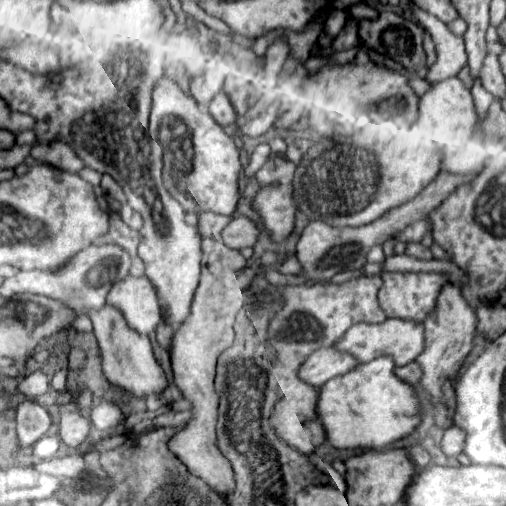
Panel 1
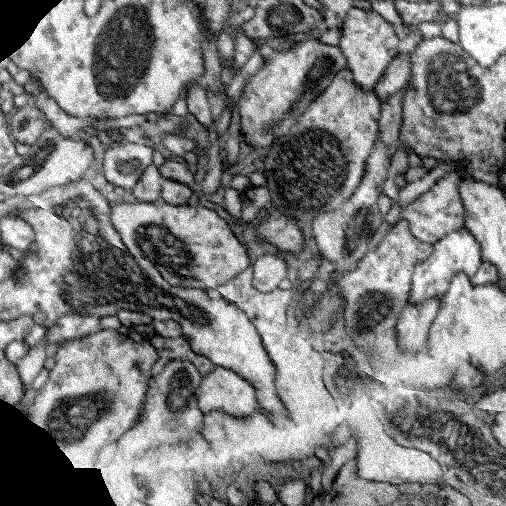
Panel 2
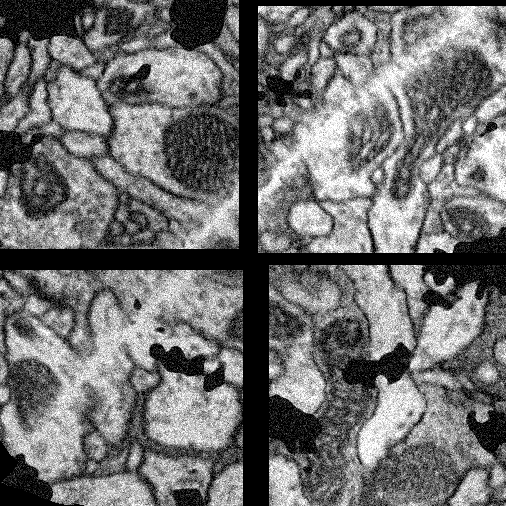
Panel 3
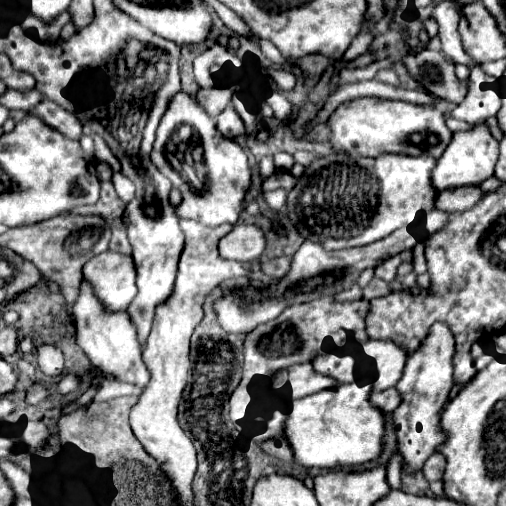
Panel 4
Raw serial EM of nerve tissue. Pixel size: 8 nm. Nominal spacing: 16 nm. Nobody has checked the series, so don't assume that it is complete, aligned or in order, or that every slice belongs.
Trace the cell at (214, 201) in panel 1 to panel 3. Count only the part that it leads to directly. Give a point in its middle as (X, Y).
(326, 151)

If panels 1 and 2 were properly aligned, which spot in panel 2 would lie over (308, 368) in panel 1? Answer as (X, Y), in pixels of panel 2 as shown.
(407, 335)

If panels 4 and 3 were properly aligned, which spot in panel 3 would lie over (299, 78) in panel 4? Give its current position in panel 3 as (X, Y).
(270, 42)

